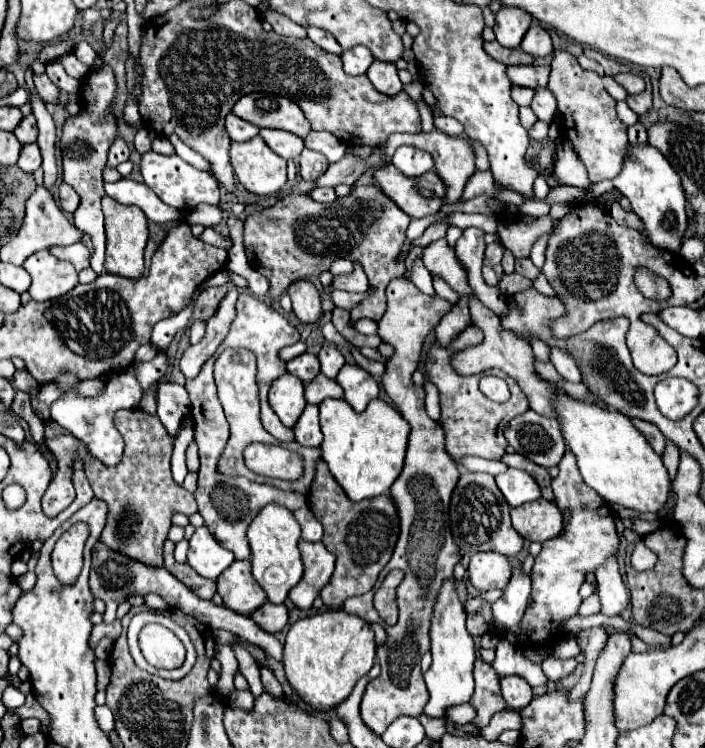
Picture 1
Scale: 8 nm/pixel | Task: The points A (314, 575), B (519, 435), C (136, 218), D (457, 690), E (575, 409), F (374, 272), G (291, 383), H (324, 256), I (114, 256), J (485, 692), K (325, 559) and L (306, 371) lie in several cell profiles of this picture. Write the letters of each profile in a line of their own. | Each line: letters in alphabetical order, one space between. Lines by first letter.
A K
B
C I
D
E
F H
G
J
L

